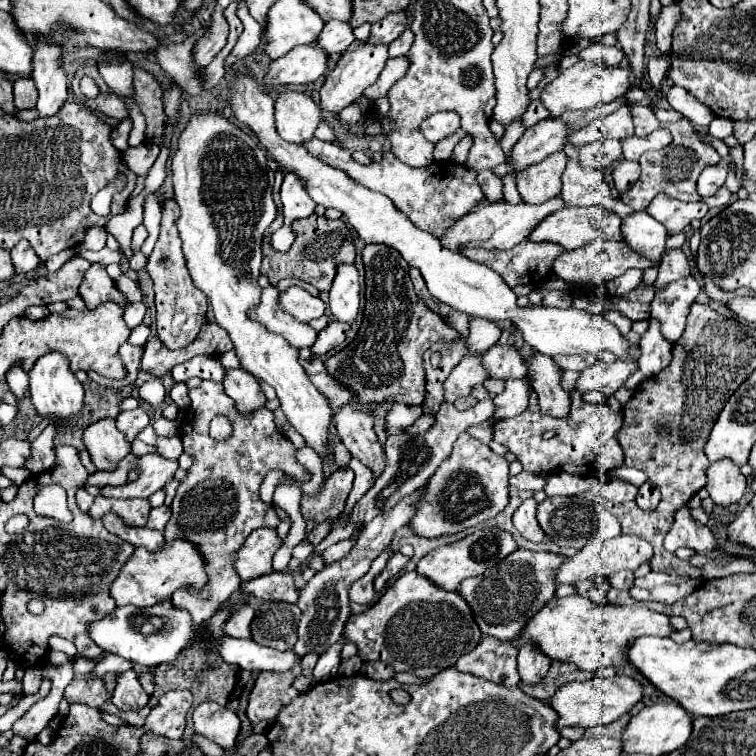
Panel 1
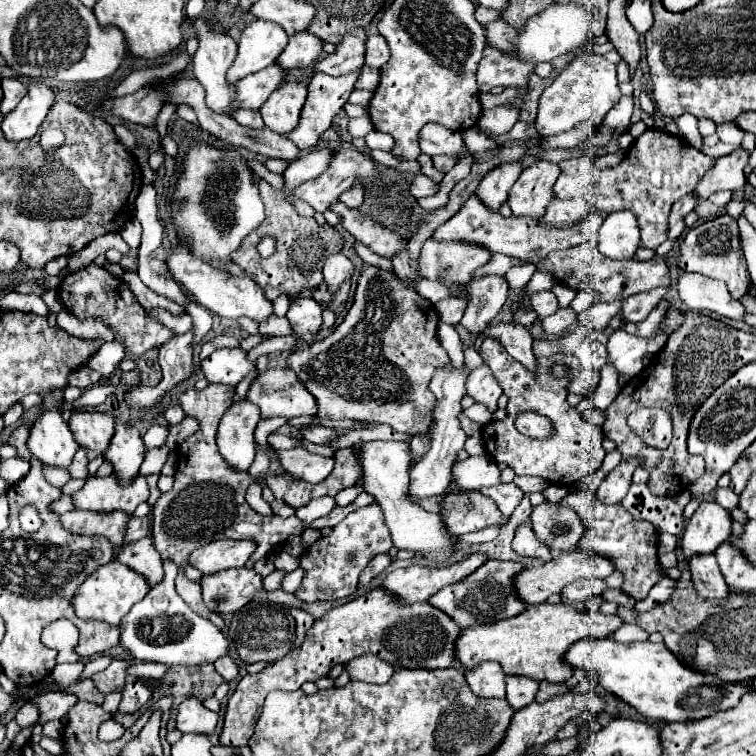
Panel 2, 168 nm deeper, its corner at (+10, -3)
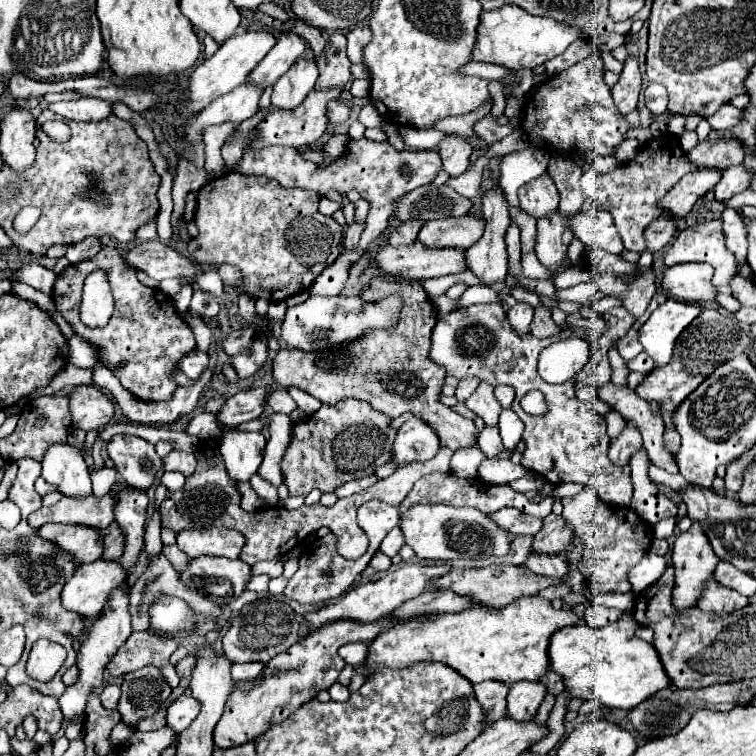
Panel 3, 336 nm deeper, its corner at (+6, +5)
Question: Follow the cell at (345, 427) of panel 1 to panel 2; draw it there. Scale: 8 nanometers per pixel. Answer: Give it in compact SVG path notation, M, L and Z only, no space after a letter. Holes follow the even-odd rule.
M363 442L357 446L357 458L363 466L365 492L373 494L385 514L385 524L391 532L393 546L399 550L411 550L433 562L447 562L455 550L455 536L445 530L443 518L431 514L415 504L409 496L409 470L413 466L409 442Z

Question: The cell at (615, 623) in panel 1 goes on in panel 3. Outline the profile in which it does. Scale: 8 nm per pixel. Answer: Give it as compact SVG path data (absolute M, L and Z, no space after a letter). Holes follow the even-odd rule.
M531 596L531 598L519 598L517 602L505 606L505 608L487 608L487 606L475 606L471 610L459 612L459 614L431 614L427 618L421 618L417 626L413 624L401 624L395 626L393 630L385 630L381 638L375 638L369 644L369 656L367 656L367 666L369 674L377 672L379 668L405 668L413 666L413 662L421 660L439 660L445 662L447 666L455 668L465 676L471 684L483 682L483 680L499 680L505 684L513 684L517 680L537 680L547 674L549 670L549 640L551 636L567 626L579 624L579 616L573 610L561 608L555 610L549 600L541 596Z

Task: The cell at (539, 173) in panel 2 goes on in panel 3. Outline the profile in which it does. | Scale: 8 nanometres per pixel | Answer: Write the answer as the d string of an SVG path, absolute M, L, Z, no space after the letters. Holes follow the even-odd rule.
M541 174L539 178L523 184L519 188L519 204L527 214L535 218L543 218L555 212L559 204L559 194L549 174Z

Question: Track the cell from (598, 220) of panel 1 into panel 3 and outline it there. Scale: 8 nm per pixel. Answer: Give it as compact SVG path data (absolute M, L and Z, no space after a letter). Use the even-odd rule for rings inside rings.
M465 214L463 218L447 216L439 220L425 222L417 240L433 248L469 248L473 246L485 230L485 218L475 214Z

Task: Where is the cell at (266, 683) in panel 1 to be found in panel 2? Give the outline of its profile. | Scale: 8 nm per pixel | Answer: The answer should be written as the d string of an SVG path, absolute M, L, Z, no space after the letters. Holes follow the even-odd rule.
M375 588L367 592L365 596L359 596L343 606L335 606L327 614L323 614L315 624L307 630L305 642L299 648L293 648L285 658L273 662L271 666L263 668L257 674L247 674L241 678L237 684L237 690L233 692L231 700L227 702L225 710L225 722L223 730L219 734L219 744L221 746L247 746L249 738L253 736L253 728L257 724L257 718L261 716L263 702L271 690L297 690L301 688L303 682L317 682L319 678L327 676L333 664L345 664L351 658L357 658L361 654L375 654L381 660L389 662L393 668L449 668L453 664L453 650L455 650L455 640L459 636L461 628L445 616L441 610L433 608L431 604L413 604L413 606L399 606L391 594L387 594L383 588Z

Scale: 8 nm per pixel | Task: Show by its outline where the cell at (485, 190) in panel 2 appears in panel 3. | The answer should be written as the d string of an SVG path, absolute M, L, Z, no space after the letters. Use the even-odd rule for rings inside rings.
M497 186L483 190L483 194L481 194L481 212L483 212L483 218L487 220L485 234L481 236L481 240L477 244L473 244L467 250L467 262L469 262L469 270L485 286L491 286L495 282L503 282L505 276L509 274L509 256L507 256L507 244L505 244L503 238L505 238L505 230L507 230L507 226L511 222L511 216L509 216L507 200L505 200L503 192Z

